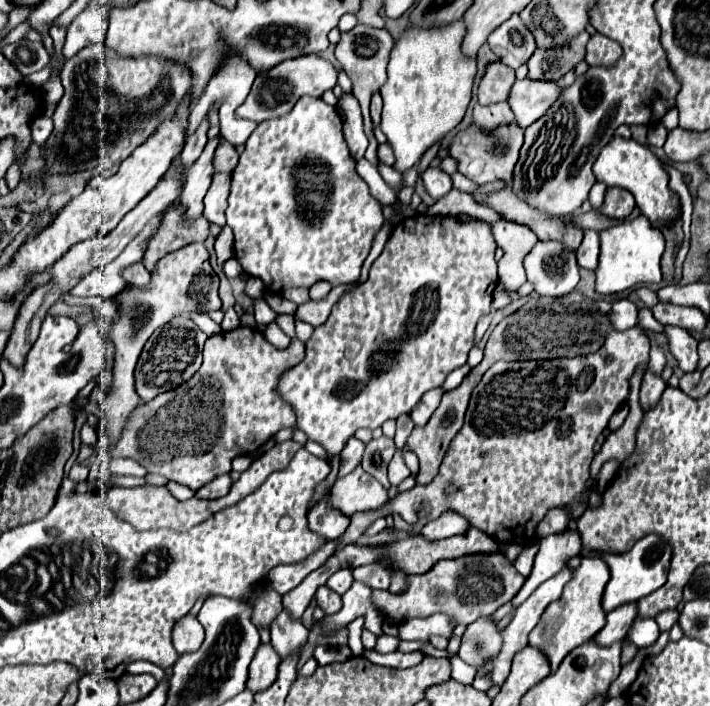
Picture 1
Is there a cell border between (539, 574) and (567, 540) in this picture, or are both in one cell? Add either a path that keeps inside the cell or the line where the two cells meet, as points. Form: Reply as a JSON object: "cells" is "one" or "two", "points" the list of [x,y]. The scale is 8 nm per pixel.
{"cells":"one","points":[[550,553]]}

